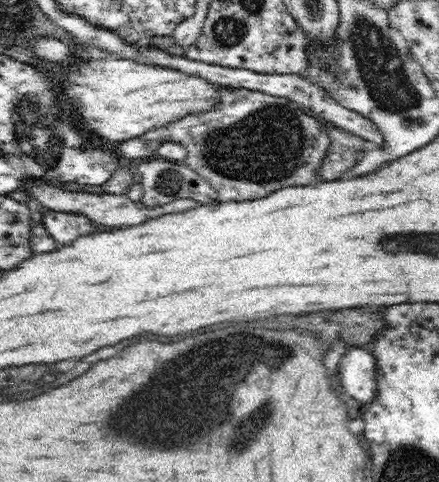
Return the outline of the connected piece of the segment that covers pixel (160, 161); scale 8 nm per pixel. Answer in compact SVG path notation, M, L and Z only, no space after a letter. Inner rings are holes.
M159 156L150 160L145 160L139 165L137 170L141 177L139 182L143 186L143 197L141 201L148 208L154 208L158 205L169 203L170 201L180 198L180 196L188 197L199 202L199 204L208 204L217 202L217 192L212 185L195 173L188 165L178 164L178 161L168 161L166 158Z

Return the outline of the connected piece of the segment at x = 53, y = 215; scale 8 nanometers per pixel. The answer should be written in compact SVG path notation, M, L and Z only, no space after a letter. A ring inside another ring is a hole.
M48 209L43 215L43 225L55 240L56 248L70 244L78 236L92 233L92 224L86 215L80 213Z

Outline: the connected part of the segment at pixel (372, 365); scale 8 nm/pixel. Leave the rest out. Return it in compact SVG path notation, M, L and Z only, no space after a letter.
M354 347L348 350L339 362L339 380L344 390L358 400L368 404L376 396L376 358L368 347Z

